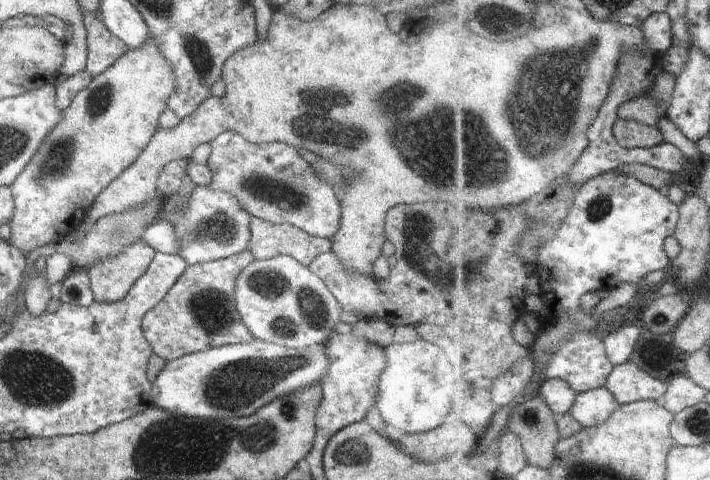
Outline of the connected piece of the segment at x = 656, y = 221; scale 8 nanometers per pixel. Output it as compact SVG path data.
M609 173L588 181L578 192L562 228L539 247L535 274L542 286L542 331L564 315L578 312L588 292L640 282L652 270L668 271L671 258L665 242L674 236L681 221L681 207L669 195L632 173Z

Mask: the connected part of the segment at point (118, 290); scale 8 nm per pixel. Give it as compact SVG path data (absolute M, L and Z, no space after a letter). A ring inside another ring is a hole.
M140 240L119 255L92 265L88 271L95 300L111 303L124 298L145 273L156 253Z

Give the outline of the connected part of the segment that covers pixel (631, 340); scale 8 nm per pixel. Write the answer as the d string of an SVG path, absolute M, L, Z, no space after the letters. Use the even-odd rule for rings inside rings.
M630 324L610 333L604 339L608 356L616 366L627 363L632 358L636 345L640 342L640 336L642 336L642 328Z

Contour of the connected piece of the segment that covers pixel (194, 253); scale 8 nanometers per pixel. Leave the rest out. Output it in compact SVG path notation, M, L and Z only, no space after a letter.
M198 185L187 197L164 197L155 220L173 226L179 242L179 257L188 265L195 265L222 260L244 251L251 237L251 218L251 214L230 194Z

